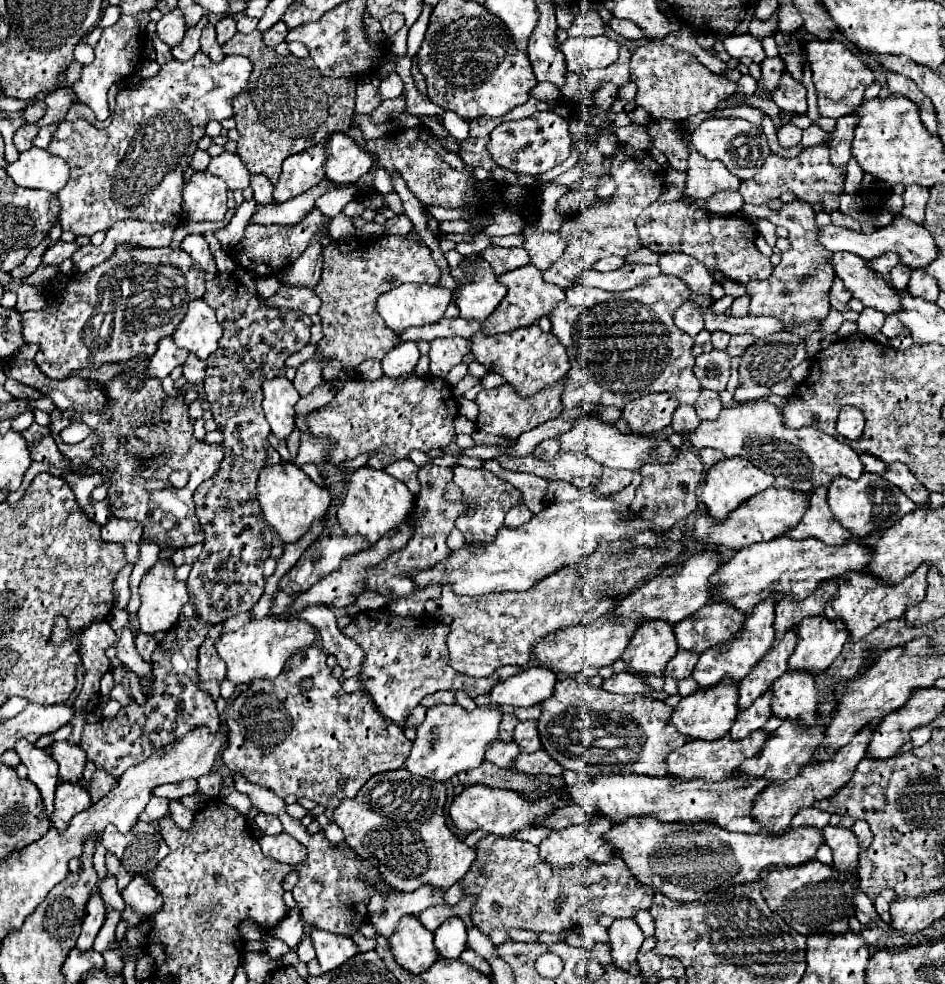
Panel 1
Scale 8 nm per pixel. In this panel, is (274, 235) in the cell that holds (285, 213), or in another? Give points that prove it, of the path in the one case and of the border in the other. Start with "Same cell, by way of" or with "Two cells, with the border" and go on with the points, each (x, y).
Two cells, with the border (250, 223), (262, 225), (296, 226), (300, 225), (300, 223), (304, 221), (304, 219), (308, 217), (308, 215), (312, 213), (312, 211), (316, 208)

